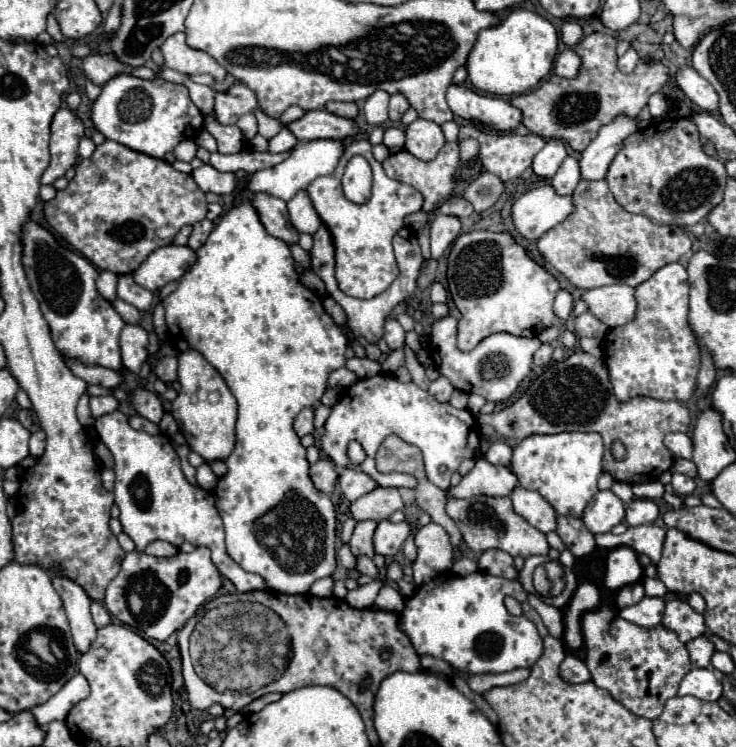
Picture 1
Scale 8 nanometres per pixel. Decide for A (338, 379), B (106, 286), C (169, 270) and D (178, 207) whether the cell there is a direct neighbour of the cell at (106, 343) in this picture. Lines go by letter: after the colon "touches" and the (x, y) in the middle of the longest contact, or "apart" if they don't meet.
A: apart
B: touches (98, 290)
C: apart
D: touches (91, 263)

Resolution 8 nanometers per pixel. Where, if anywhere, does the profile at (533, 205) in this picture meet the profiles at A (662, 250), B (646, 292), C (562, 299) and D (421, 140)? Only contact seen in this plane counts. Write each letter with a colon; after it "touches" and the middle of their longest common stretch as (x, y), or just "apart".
A: touches (561, 221)
B: apart
C: apart
D: apart

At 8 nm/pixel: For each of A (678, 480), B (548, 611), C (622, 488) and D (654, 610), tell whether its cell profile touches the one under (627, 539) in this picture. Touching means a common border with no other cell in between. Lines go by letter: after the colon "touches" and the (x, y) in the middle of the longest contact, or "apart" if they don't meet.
A: apart
B: apart
C: apart
D: apart

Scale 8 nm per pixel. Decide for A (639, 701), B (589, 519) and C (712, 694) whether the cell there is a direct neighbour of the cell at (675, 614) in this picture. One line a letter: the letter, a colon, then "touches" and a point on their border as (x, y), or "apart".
A: touches (674, 633)
B: apart
C: apart

